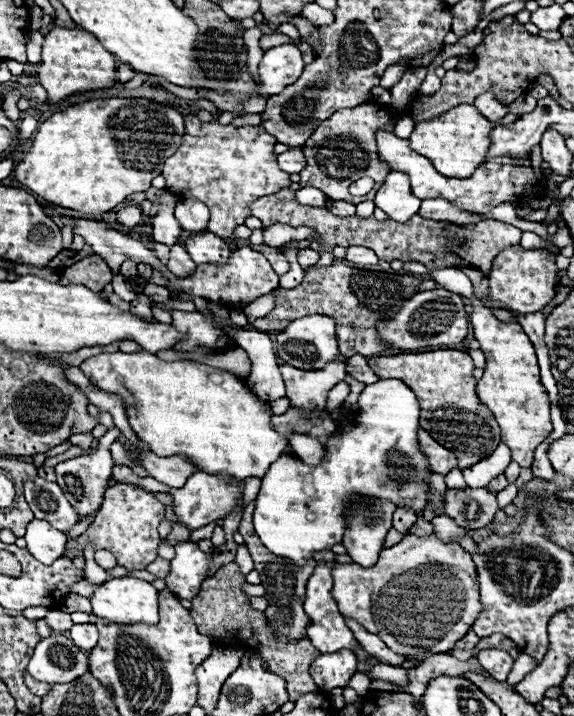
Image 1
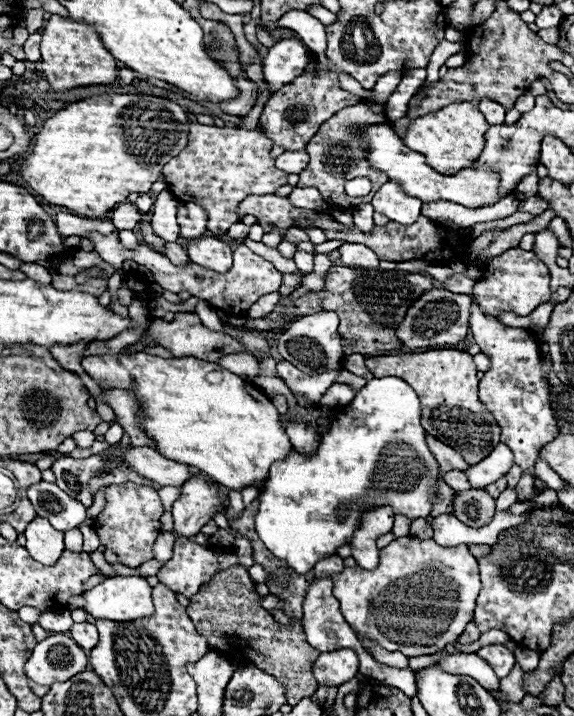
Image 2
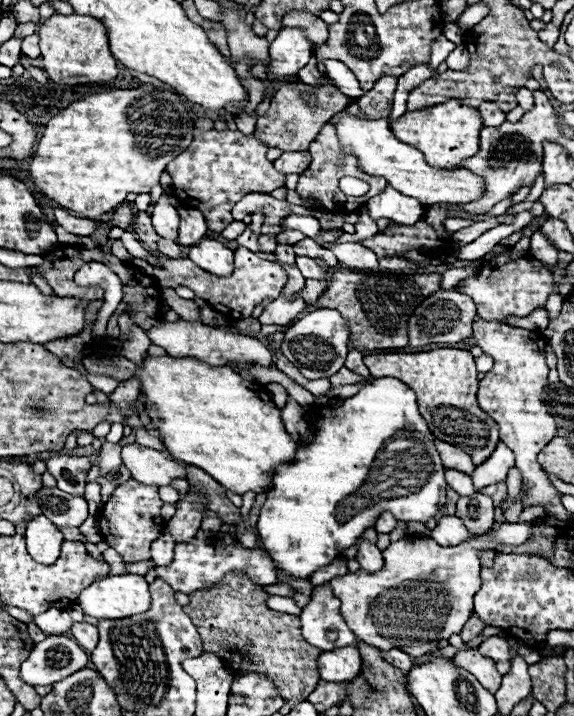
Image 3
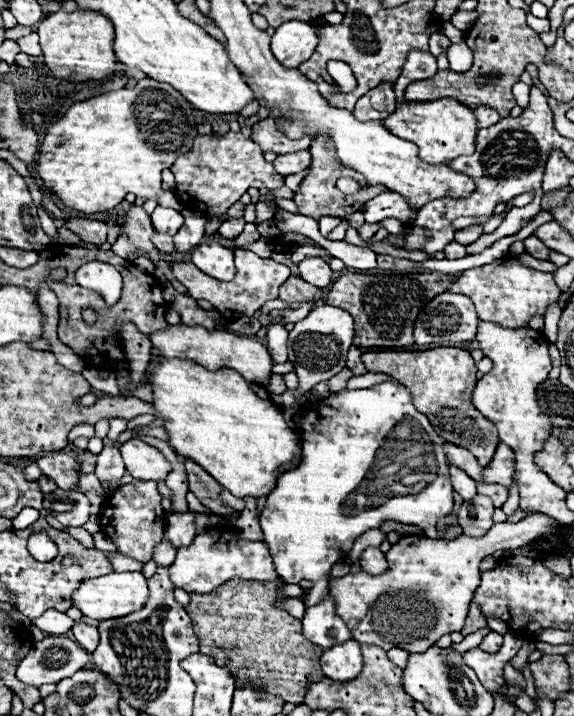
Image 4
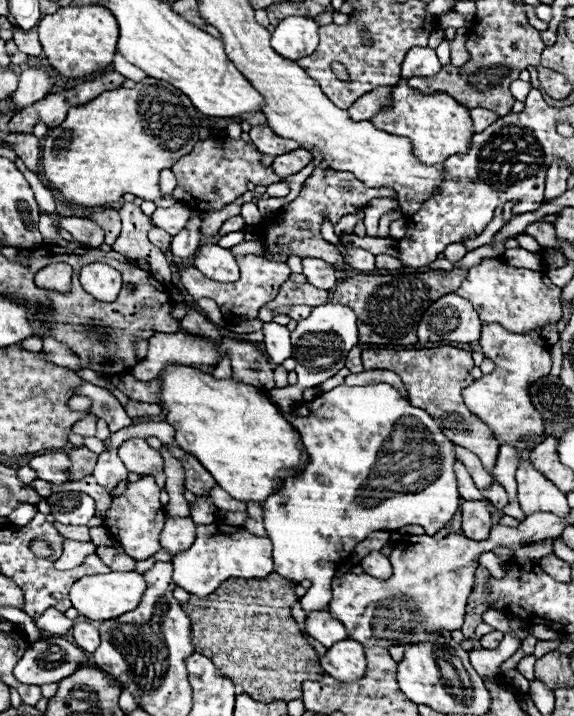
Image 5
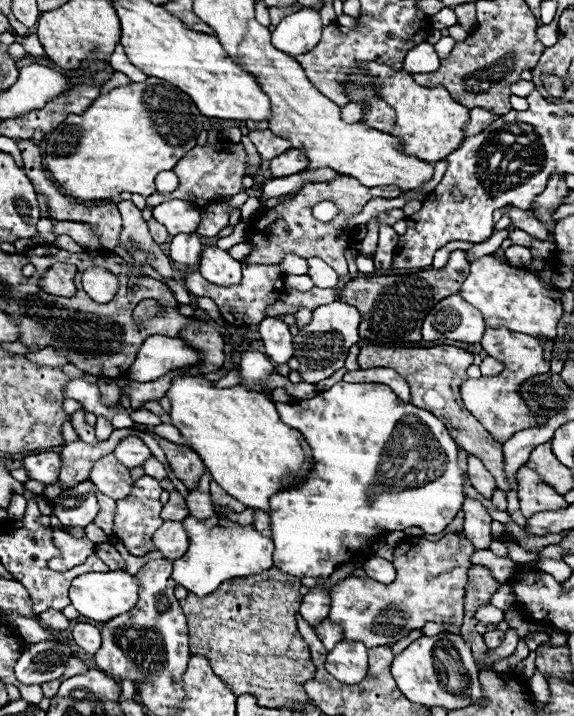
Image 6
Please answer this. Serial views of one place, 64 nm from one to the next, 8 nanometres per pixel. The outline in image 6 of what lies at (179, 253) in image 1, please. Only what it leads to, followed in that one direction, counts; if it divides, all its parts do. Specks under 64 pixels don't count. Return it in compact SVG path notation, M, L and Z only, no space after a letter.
M150 218L148 220L148 228L150 228L150 234L152 234L152 238L154 238L156 244L164 244L168 240L168 232L166 232L166 228L158 220Z

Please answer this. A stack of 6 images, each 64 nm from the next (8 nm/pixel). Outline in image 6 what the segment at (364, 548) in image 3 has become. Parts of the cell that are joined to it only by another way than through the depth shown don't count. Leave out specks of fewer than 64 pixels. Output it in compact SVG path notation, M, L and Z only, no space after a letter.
M372 556L364 562L364 570L370 578L382 582L382 584L392 584L394 578L396 578L396 570L392 566L392 562L384 560L384 558L378 558L378 556Z

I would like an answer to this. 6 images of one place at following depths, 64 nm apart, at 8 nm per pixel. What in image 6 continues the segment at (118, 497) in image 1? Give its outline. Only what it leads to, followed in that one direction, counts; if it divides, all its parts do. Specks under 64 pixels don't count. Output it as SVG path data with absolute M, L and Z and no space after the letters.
M142 476L140 480L134 482L134 494L130 494L126 500L118 500L116 502L116 516L114 516L114 534L116 538L126 546L126 550L134 556L144 556L146 552L152 552L152 534L154 530L158 530L162 526L162 518L160 518L160 494L162 488L158 484L156 478L152 476Z

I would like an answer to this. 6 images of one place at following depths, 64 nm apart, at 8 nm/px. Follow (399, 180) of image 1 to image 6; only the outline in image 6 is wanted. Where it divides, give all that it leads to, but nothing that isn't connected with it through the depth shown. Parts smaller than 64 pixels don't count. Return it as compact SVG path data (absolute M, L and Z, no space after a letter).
M370 220L368 224L368 234L366 234L366 238L360 242L362 244L362 248L358 250L358 254L362 254L362 256L368 256L368 258L374 258L376 256L376 240L378 240L378 226L376 226L376 220Z

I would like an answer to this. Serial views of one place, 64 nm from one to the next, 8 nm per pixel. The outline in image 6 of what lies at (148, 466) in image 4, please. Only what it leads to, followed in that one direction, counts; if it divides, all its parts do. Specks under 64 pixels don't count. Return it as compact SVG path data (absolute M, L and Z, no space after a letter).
M128 436L122 438L118 442L118 446L114 448L114 456L118 458L118 462L122 462L126 468L134 468L134 466L144 466L144 462L152 456L148 446L138 438L138 436Z

